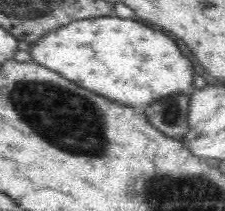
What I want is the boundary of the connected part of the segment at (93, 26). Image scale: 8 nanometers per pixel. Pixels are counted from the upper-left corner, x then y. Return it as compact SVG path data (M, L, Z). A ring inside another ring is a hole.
M113 16L83 19L56 28L30 45L31 60L62 74L79 86L107 98L142 109L175 92L185 92L193 82L193 66L169 36L143 26L139 20Z

